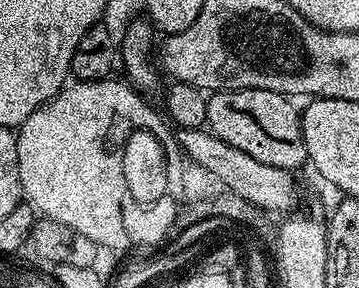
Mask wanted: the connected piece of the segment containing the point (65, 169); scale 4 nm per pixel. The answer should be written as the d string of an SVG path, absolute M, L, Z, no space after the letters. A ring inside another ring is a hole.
M117 79L82 80L62 88L22 122L17 132L17 145L24 199L42 217L63 222L63 226L71 226L71 230L79 230L79 234L91 238L97 247L125 254L125 251L130 251L131 245L124 230L124 204L127 199L123 178L124 142L137 129L145 129L158 137L162 131L157 125L161 116L145 101L148 99L124 79Z

